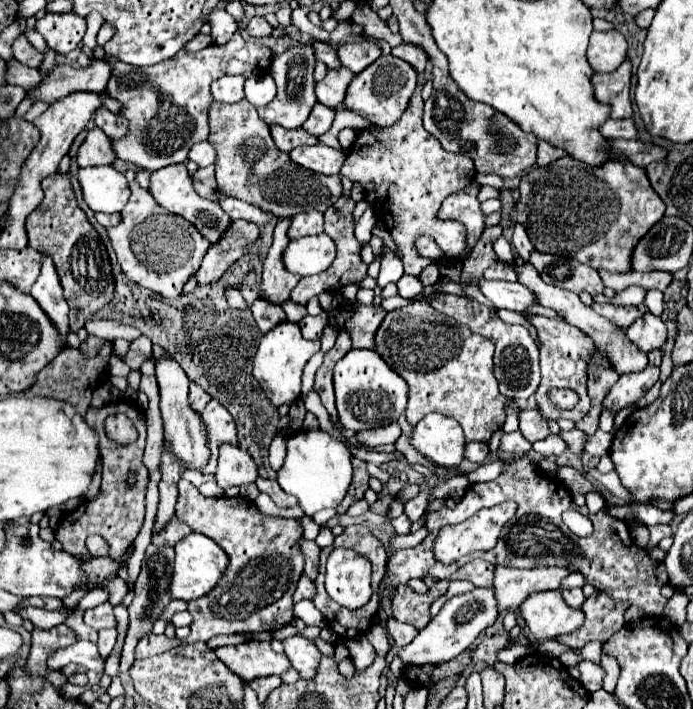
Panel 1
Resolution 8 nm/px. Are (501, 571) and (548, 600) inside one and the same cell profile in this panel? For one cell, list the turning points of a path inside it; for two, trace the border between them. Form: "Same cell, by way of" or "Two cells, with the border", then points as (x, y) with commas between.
Two cells, with the border (517, 613), (518, 608), (523, 604), (523, 601), (528, 596), (531, 596), (531, 593), (540, 593), (543, 591), (550, 590), (560, 590)

